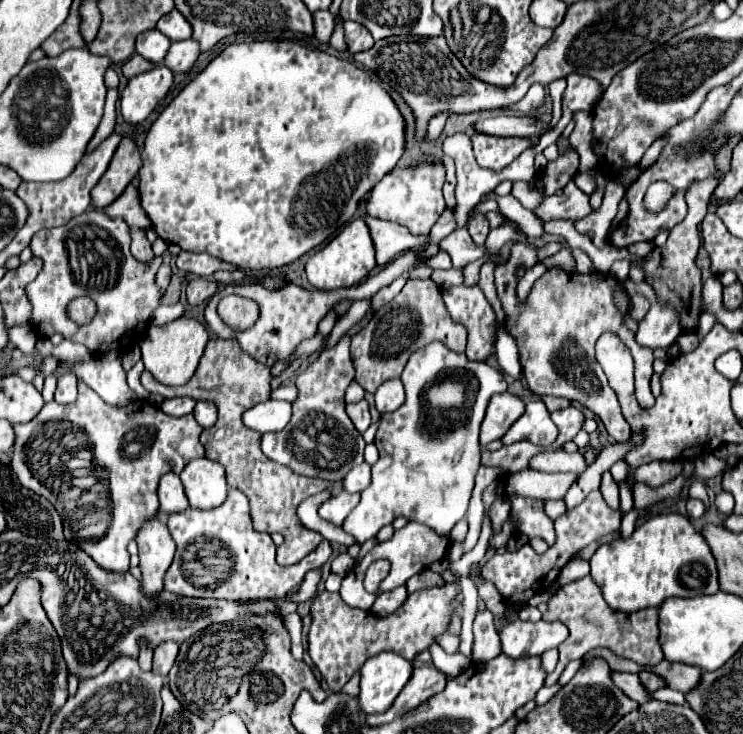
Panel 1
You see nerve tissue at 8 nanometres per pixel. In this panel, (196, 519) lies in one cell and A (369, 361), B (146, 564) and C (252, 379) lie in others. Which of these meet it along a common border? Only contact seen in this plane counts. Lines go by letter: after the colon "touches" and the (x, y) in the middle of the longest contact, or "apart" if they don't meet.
A: apart
B: touches (174, 552)
C: touches (249, 511)

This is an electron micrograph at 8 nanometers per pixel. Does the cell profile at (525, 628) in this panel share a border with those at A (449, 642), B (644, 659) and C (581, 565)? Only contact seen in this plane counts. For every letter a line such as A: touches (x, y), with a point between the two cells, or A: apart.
A: apart
B: touches (563, 624)
C: apart

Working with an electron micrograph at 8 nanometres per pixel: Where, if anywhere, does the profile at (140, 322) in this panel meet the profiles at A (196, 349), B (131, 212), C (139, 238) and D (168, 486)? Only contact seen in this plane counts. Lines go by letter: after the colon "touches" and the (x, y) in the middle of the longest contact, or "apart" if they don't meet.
A: touches (143, 333)
B: touches (116, 217)
C: touches (134, 256)
D: apart

